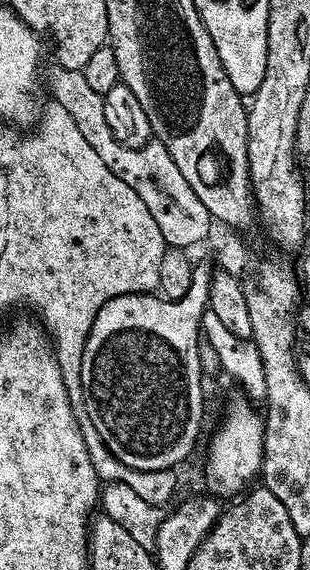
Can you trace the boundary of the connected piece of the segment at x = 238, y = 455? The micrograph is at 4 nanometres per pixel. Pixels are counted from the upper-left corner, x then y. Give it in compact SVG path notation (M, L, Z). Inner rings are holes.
M240 397L230 400L229 411L226 412L221 427L214 432L213 443L209 446L209 459L205 462L205 482L209 485L208 493L213 496L240 495L250 485L248 482L253 477L256 479L261 472L265 420L260 413L257 415L253 411L254 403L248 397Z

